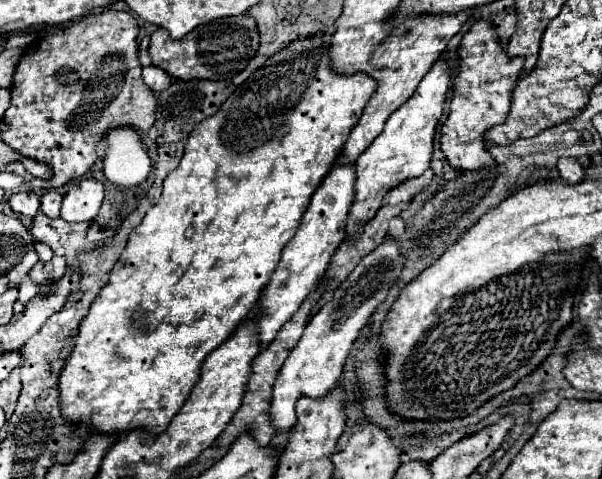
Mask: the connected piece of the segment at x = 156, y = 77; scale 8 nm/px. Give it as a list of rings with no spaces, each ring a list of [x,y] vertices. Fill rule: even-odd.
[[[145,45],[141,47],[141,65],[143,65],[143,81],[145,81],[145,85],[147,85],[151,91],[161,93],[161,91],[165,91],[165,89],[171,85],[171,77],[169,77],[161,67],[155,67],[155,65],[151,63]]]

